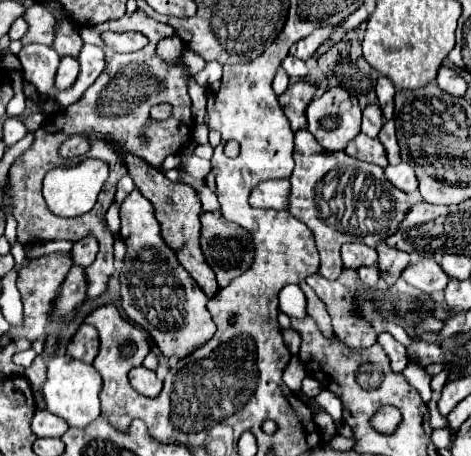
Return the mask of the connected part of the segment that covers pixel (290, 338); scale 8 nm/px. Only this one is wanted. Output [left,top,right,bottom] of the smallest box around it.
[281,329,299,355]

